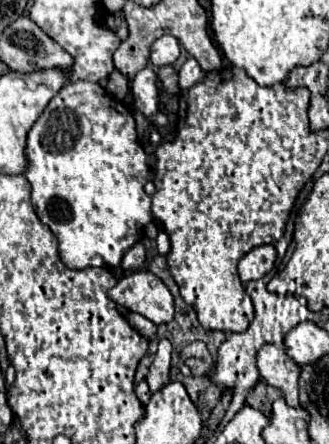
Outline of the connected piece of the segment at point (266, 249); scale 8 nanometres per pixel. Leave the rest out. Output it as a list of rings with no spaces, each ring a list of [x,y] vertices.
[[[272,244],[270,246],[258,246],[258,248],[254,248],[238,264],[240,280],[246,284],[250,280],[262,278],[266,272],[270,272],[270,268],[274,266],[274,260],[276,260],[276,250],[274,250]]]

